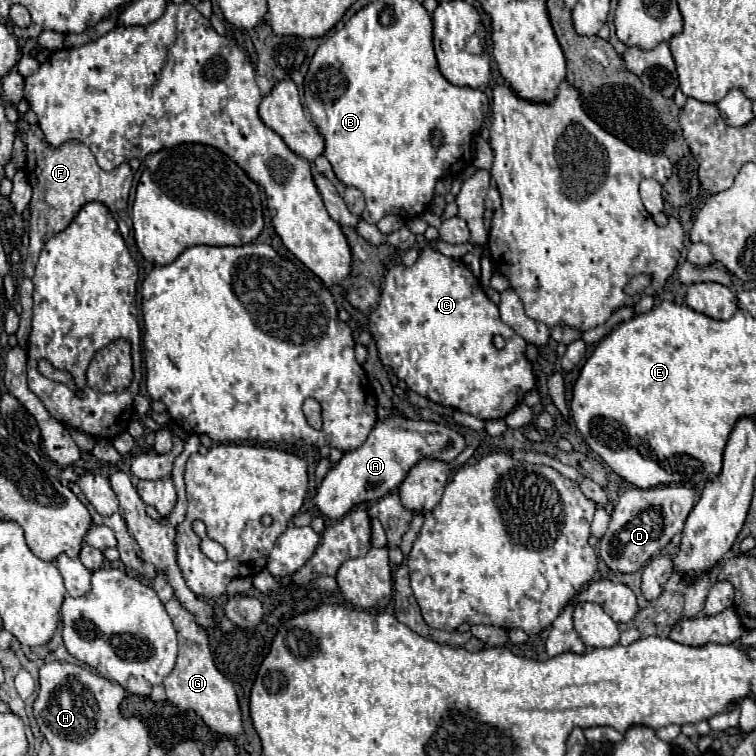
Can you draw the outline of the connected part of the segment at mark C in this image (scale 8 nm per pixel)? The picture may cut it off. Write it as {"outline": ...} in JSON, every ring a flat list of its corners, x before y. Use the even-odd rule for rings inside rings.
{"outline":[[430,246,420,252,414,266,406,268,398,264,386,272,380,304,370,314,370,332,376,340,380,362,392,368,410,390,480,420,506,418,506,414,510,414,530,390,538,388,534,364,526,360,524,354,528,342,500,320,498,306,490,302,480,282,462,260,442,256],[494,334,500,334,506,340,504,350,494,348]]}

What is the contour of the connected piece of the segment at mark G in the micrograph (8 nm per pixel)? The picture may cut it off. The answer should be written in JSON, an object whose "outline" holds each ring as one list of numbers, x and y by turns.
{"outline":[[172,598,166,602,166,612,172,618,174,628,178,628,178,660,170,676,164,680,166,698,178,706,180,710,194,710,208,728,212,728,218,734,226,736,238,736,242,734,242,714,238,706,238,698,234,692,232,682,218,672,218,668,212,662,212,652,208,644,208,632,204,626,200,626,178,598]]}

